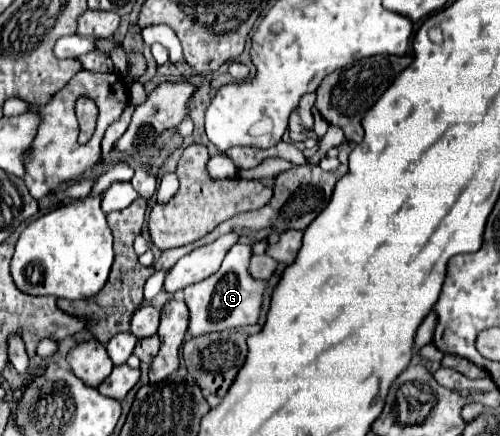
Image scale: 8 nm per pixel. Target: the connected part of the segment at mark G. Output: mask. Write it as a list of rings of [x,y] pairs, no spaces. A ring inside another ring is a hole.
[[[237,242],[237,245],[229,249],[229,253],[225,255],[223,265],[215,275],[183,289],[183,301],[189,307],[189,335],[195,337],[211,331],[223,331],[223,329],[257,323],[265,281],[255,281],[249,277],[247,273],[249,257],[251,257],[251,247]]]

